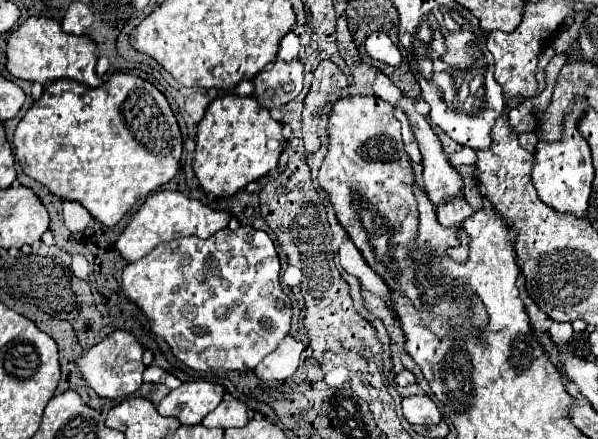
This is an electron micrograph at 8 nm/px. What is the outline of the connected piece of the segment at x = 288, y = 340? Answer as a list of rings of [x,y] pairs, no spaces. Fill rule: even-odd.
[[[285,336],[283,342],[279,344],[279,348],[275,352],[267,354],[257,364],[255,374],[261,380],[287,380],[289,376],[295,374],[301,352],[303,352],[303,342],[293,336]]]

